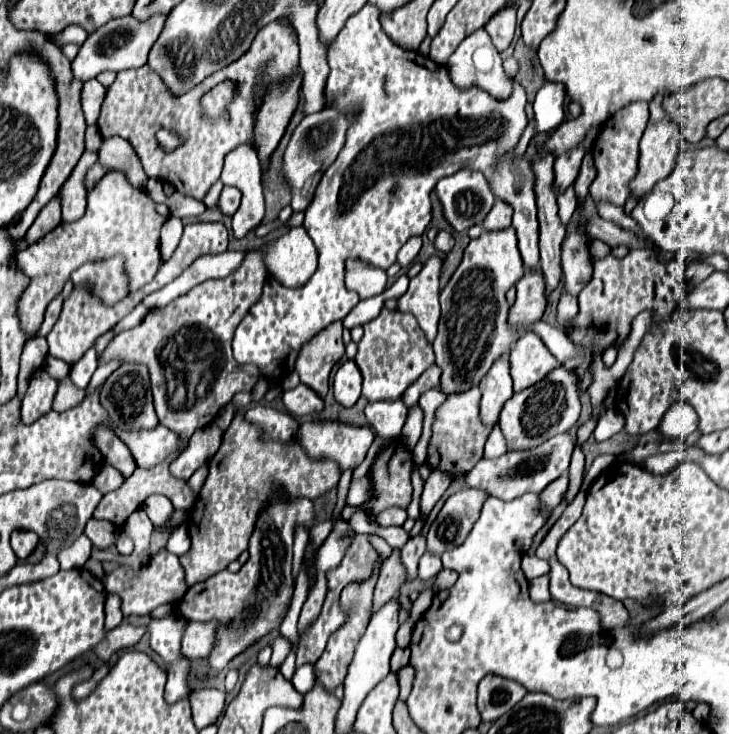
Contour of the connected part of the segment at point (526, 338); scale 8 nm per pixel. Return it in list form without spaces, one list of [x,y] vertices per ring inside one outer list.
[[[527,331],[515,341],[509,353],[509,363],[511,363],[511,377],[515,391],[523,391],[535,385],[551,369],[559,365],[557,359],[541,341],[541,337],[533,331]]]

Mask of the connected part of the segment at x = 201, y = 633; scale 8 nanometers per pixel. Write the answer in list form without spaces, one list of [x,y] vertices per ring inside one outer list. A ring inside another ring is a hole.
[[[197,621],[197,623],[189,623],[183,635],[183,655],[189,659],[203,659],[211,653],[211,649],[217,643],[217,631],[219,631],[219,621]]]

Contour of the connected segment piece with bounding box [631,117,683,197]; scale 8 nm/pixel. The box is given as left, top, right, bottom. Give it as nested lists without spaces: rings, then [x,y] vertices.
[[[665,117],[647,125],[639,147],[639,173],[631,181],[633,195],[643,197],[657,181],[665,179],[673,171],[681,141],[681,127],[673,119]]]

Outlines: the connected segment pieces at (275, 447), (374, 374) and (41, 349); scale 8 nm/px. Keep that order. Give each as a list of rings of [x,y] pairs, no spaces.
[[[237,413],[223,433],[221,447],[209,461],[207,481],[191,509],[189,517],[189,535],[191,549],[181,555],[185,569],[187,585],[201,583],[211,575],[223,571],[229,561],[235,561],[239,553],[247,549],[249,535],[255,527],[255,519],[261,507],[271,497],[271,485],[279,483],[289,497],[321,497],[325,491],[337,485],[339,469],[335,463],[311,461],[297,439],[291,443],[261,441],[261,433],[255,425],[243,419],[243,413]]]
[[[381,309],[379,317],[363,325],[365,335],[359,341],[355,357],[357,367],[363,375],[363,397],[369,401],[395,401],[401,399],[403,391],[435,361],[431,345],[423,339],[421,353],[421,327],[413,315]]]
[[[35,337],[35,339],[29,339],[23,347],[23,353],[21,353],[21,365],[19,365],[19,377],[17,377],[17,383],[19,383],[19,389],[17,389],[17,395],[19,399],[25,397],[25,391],[27,391],[27,383],[33,375],[33,371],[43,363],[43,355],[47,355],[47,339],[45,337]]]

